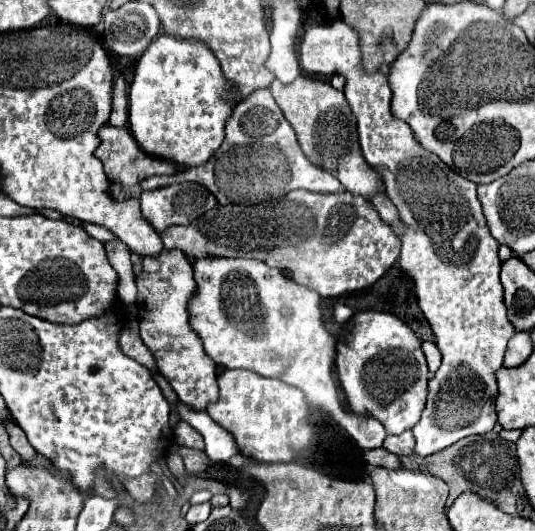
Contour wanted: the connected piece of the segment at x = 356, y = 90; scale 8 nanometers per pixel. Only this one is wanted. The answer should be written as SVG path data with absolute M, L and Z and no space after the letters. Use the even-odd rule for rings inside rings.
M341 18L333 20L331 24L309 26L299 44L299 62L307 74L345 76L345 98L357 118L359 146L361 146L363 158L375 172L381 174L385 192L389 200L395 204L401 222L405 224L405 232L401 238L403 248L401 248L401 256L397 264L403 272L407 272L415 280L419 308L429 320L431 330L437 338L437 346L443 354L441 368L429 380L429 394L427 394L423 416L413 428L413 436L417 440L415 454L431 456L465 436L491 432L493 426L497 424L497 414L493 406L495 396L497 396L495 370L503 366L503 354L505 354L509 338L515 334L515 328L507 318L503 286L499 282L499 268L501 268L501 260L497 256L499 244L491 236L485 224L481 202L477 200L477 184L471 180L465 180L463 176L453 172L449 166L445 166L445 162L437 154L425 150L415 140L411 126L405 120L395 118L391 114L391 88L389 88L387 76L381 72L375 72L375 74L363 72L359 34L353 26L347 26Z

